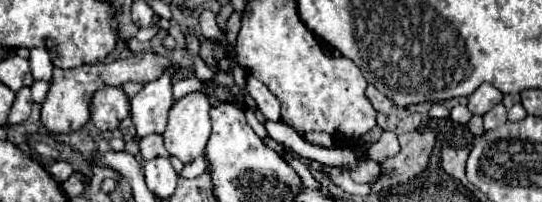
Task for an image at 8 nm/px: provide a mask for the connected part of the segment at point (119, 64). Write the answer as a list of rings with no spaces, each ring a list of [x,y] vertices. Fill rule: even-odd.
[[[145,51],[145,53],[137,53],[133,57],[127,57],[127,59],[117,59],[113,63],[81,65],[81,67],[69,69],[69,71],[53,69],[51,87],[49,87],[47,97],[41,105],[41,121],[53,133],[79,131],[89,121],[89,99],[97,89],[101,89],[105,85],[123,85],[127,81],[149,83],[149,81],[159,79],[163,69],[169,65],[173,65],[169,59],[165,59],[153,51]]]

